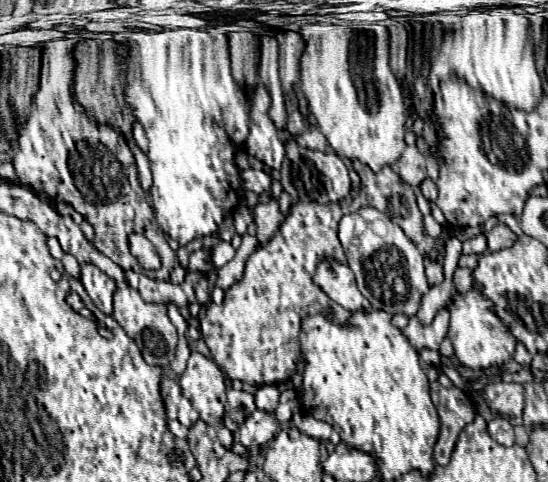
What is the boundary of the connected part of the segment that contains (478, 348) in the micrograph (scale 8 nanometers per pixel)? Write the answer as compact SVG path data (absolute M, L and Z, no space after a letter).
M482 286L472 288L470 292L462 294L458 300L454 300L448 306L450 312L450 332L448 338L454 346L456 358L462 366L470 370L486 370L486 368L502 368L506 362L512 360L516 338L510 334L510 330L504 326L504 322L496 316L492 310L492 302L484 298Z

